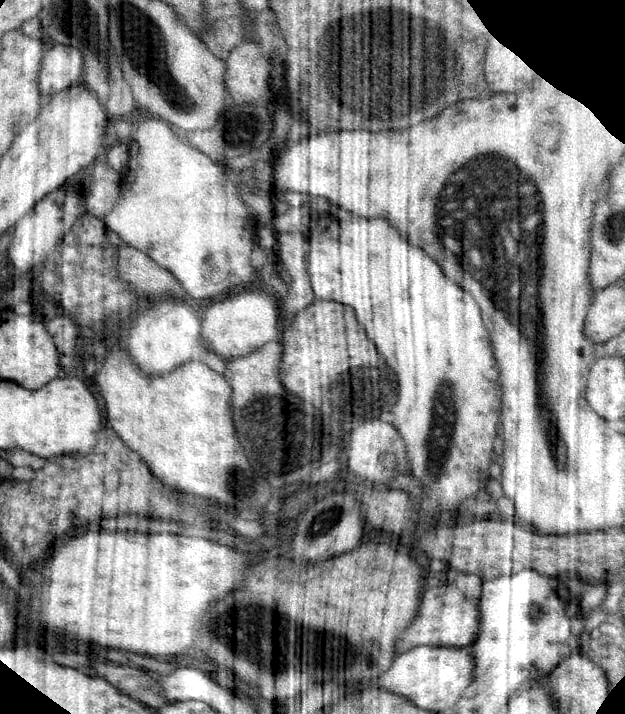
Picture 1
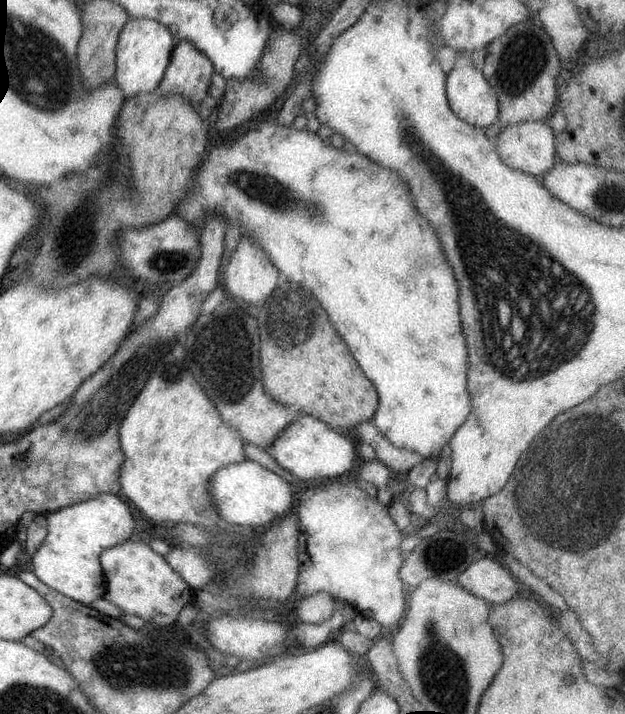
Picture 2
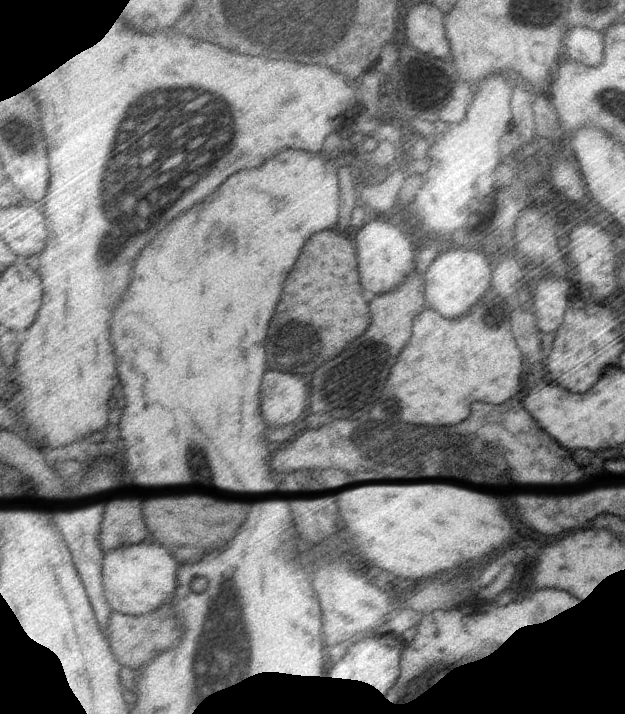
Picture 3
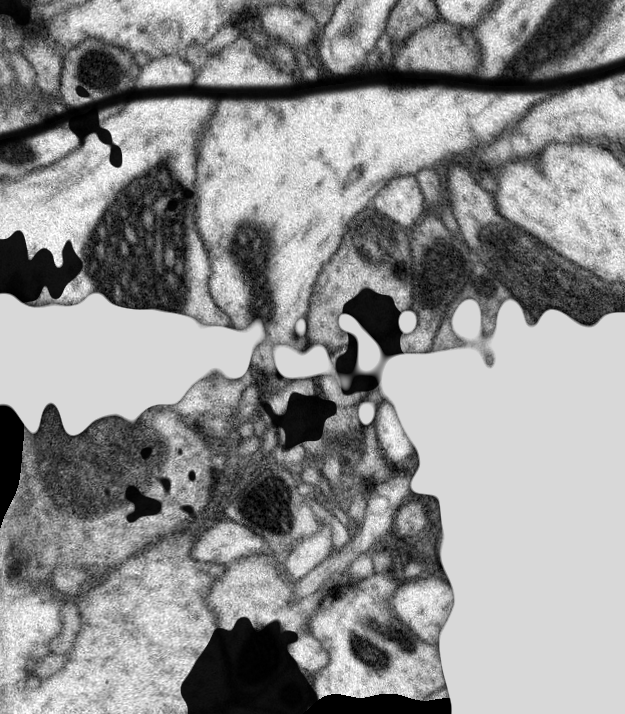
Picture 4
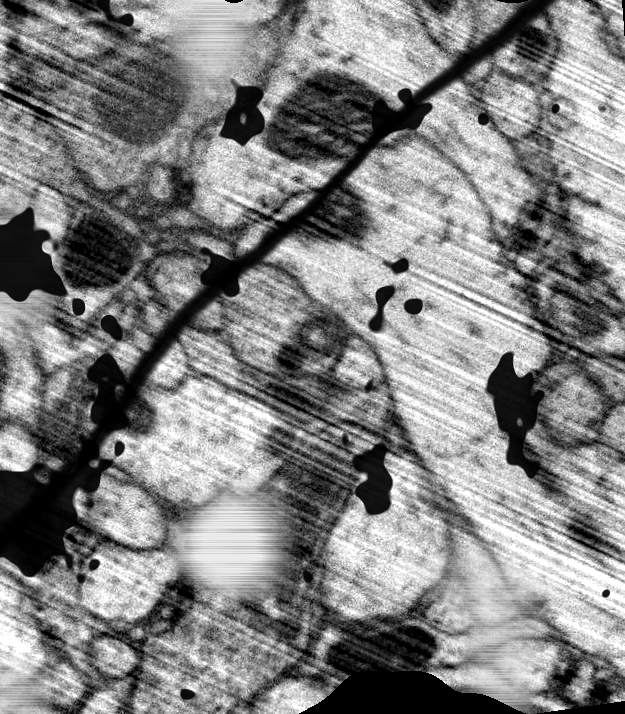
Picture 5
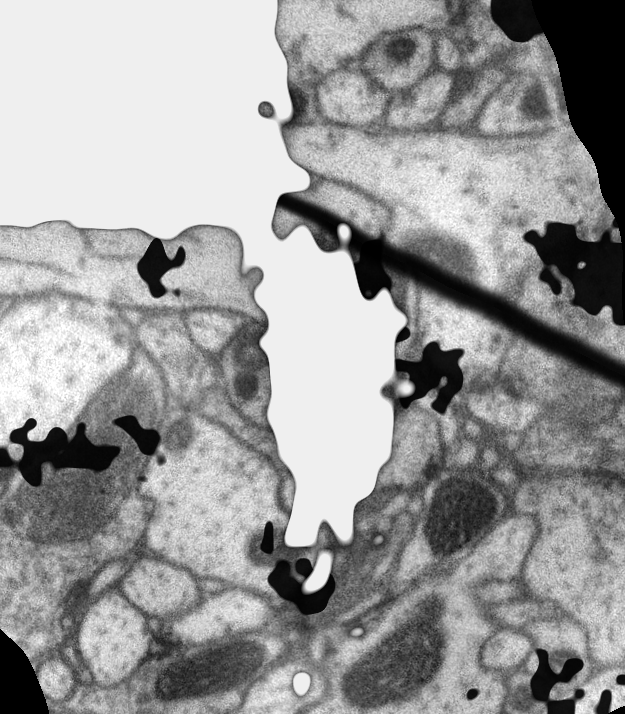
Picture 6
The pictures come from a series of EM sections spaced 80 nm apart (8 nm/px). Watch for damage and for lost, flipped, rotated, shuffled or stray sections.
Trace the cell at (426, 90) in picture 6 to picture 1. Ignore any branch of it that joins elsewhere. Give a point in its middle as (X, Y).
(609, 312)

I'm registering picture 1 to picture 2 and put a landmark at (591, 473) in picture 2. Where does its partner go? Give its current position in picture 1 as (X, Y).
(404, 52)

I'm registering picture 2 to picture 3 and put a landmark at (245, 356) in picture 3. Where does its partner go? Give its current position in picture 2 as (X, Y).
(302, 270)

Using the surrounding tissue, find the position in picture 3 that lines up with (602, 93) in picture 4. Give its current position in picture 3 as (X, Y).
(334, 599)

